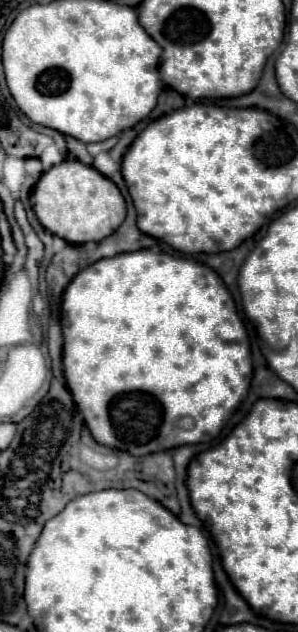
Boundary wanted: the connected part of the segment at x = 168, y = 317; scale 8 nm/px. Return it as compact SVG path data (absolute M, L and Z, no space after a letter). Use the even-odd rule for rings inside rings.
M152 250L126 252L126 254L112 256L112 258L102 258L102 260L94 262L92 266L84 268L82 272L78 272L78 274L72 278L72 282L66 286L64 296L62 296L62 334L64 334L64 360L62 360L62 364L64 364L66 386L68 386L70 394L72 394L72 398L74 398L74 402L76 402L78 410L82 412L84 422L86 422L86 426L88 426L92 438L94 438L98 444L102 444L102 446L108 446L108 448L114 448L114 450L124 450L124 452L128 452L128 454L132 454L132 456L146 456L146 454L152 454L152 452L170 450L170 448L184 446L184 444L198 444L198 442L206 442L206 440L216 438L216 436L220 434L220 430L222 430L226 418L230 416L230 412L232 412L232 410L242 402L242 398L246 396L248 386L250 386L250 380L252 380L252 360L248 360L248 356L250 356L250 342L248 342L244 324L240 322L240 316L238 316L238 312L236 312L236 304L234 304L230 292L226 290L224 282L220 280L220 276L218 276L212 268L208 268L208 266L204 266L204 264L198 264L198 262L194 262L194 260L188 260L188 258L174 258L174 256L164 254L164 252L152 252Z

